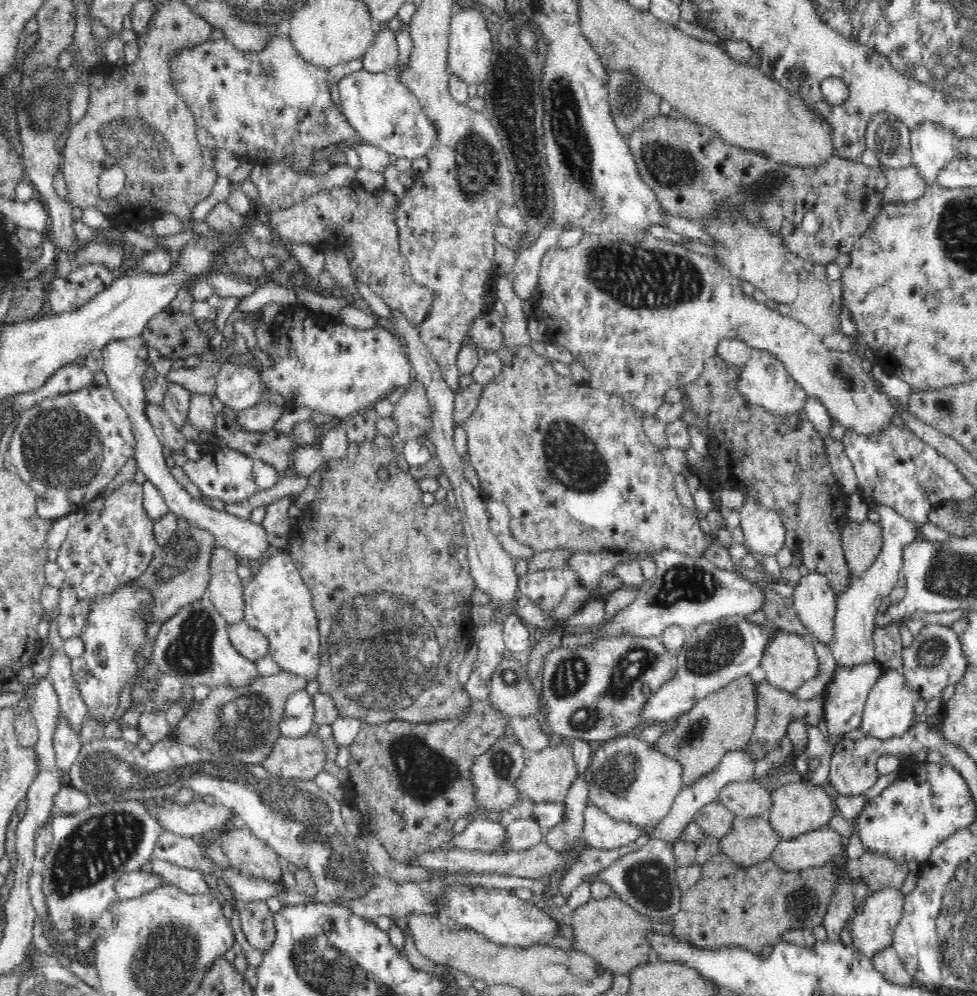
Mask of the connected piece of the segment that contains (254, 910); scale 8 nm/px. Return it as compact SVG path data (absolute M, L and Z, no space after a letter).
M265 901L241 905L240 926L249 945L256 951L268 951L276 941L275 915Z

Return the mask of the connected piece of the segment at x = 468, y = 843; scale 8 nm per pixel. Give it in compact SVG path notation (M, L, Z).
M473 819L464 826L462 832L454 831L450 835L448 846L498 852L499 844L503 841L503 828L500 822Z

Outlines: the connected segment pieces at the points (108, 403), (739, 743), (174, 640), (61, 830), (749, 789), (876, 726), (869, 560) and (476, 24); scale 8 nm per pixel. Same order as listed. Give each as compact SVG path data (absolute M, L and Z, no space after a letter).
M85 387L74 393L64 395L44 396L39 403L34 404L33 408L26 408L22 412L21 419L17 420L18 427L12 434L12 441L9 444L8 461L11 469L16 471L16 474L35 492L37 502L37 511L40 517L45 519L58 519L60 517L76 512L78 509L84 509L85 505L92 500L95 500L110 484L112 479L124 467L126 462L135 456L135 437L133 434L132 424L128 419L128 414L124 408L118 403L115 395L108 387Z
M750 676L740 678L697 700L688 712L671 719L671 725L662 729L653 747L681 766L683 786L692 786L696 780L709 776L728 752L744 750L755 723L753 686Z
M200 598L178 609L158 630L151 644L151 664L162 676L177 677L193 687L204 685L245 685L258 676L253 661L240 656L229 641L228 621L218 612L214 603Z
M124 800L124 801L113 801L113 803L99 803L92 802L84 812L79 812L76 815L65 815L54 814L48 824L51 826L53 832L53 841L50 845L50 850L43 856L44 869L42 870L42 890L45 895L45 903L48 908L48 916L52 921L52 924L56 926L56 929L60 933L66 934L68 938L73 937L74 925L78 921L86 921L86 926L88 923L96 922L106 910L110 907L116 905L120 900L122 900L119 895L116 893L116 884L118 880L125 875L126 872L136 871L145 868L154 857L153 850L155 849L155 844L160 836L160 833L163 831L160 828L160 825L149 815L149 809L146 807L144 801L140 800Z
M759 780L738 781L722 788L719 802L728 807L736 816L765 816L772 808L772 791Z
M884 670L883 676L874 684L866 699L861 716L862 730L866 735L886 740L893 736L902 736L915 721L914 702L916 698L904 677L898 671Z
M866 521L858 527L846 524L842 528L841 546L852 578L859 578L876 560L884 544L881 522Z
M478 9L455 10L451 16L447 68L464 84L484 82L492 60L493 41L484 17Z

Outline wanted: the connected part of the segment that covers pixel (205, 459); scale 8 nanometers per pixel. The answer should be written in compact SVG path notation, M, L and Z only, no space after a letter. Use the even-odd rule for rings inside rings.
M218 445L205 448L201 455L197 463L189 461L182 467L184 474L196 484L204 496L218 498L228 504L240 504L250 499L256 492L272 488L282 475L271 465L231 449L222 450Z

